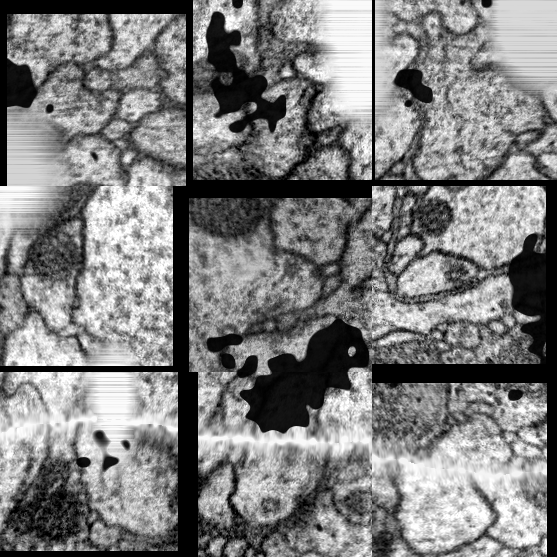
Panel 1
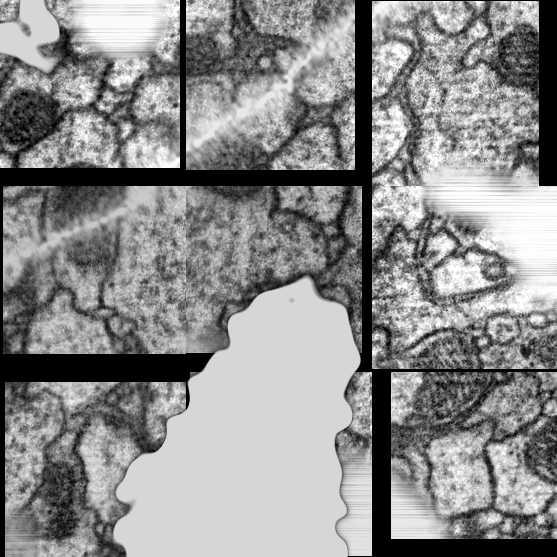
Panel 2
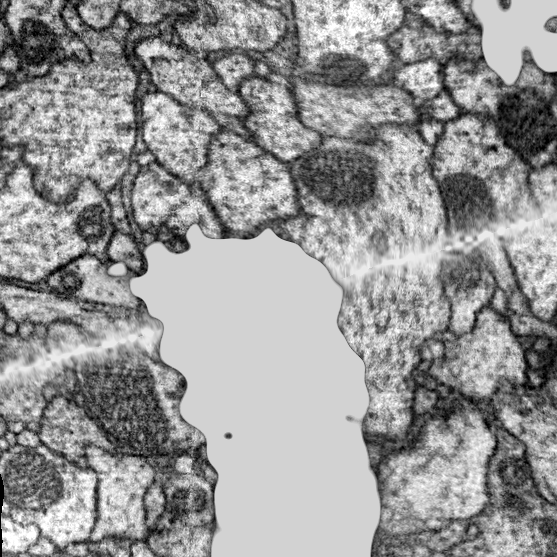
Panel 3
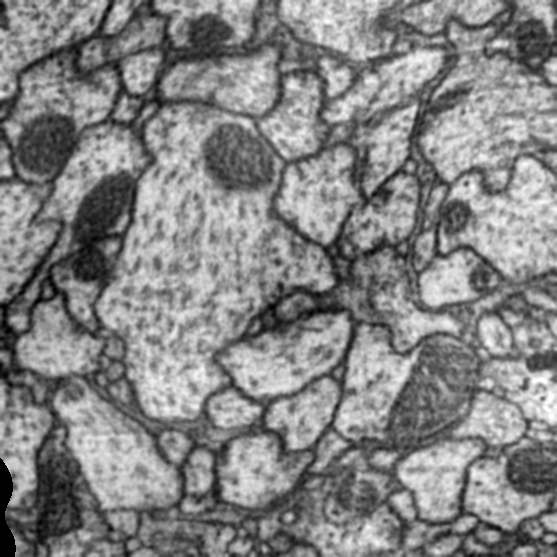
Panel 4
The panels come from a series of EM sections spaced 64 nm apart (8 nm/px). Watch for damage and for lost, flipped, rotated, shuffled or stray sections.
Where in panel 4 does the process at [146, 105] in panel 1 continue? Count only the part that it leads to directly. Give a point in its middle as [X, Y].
[139, 71]

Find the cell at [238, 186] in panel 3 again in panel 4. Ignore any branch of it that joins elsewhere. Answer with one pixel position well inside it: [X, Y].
[316, 197]

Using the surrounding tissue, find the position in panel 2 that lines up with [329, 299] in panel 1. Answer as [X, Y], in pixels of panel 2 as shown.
[337, 269]

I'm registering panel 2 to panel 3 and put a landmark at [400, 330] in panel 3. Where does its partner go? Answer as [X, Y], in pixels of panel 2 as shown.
[157, 303]

